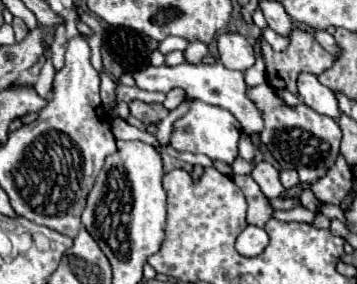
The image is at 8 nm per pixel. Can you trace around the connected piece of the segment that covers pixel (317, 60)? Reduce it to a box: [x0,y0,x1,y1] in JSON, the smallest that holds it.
[261,28,334,92]

